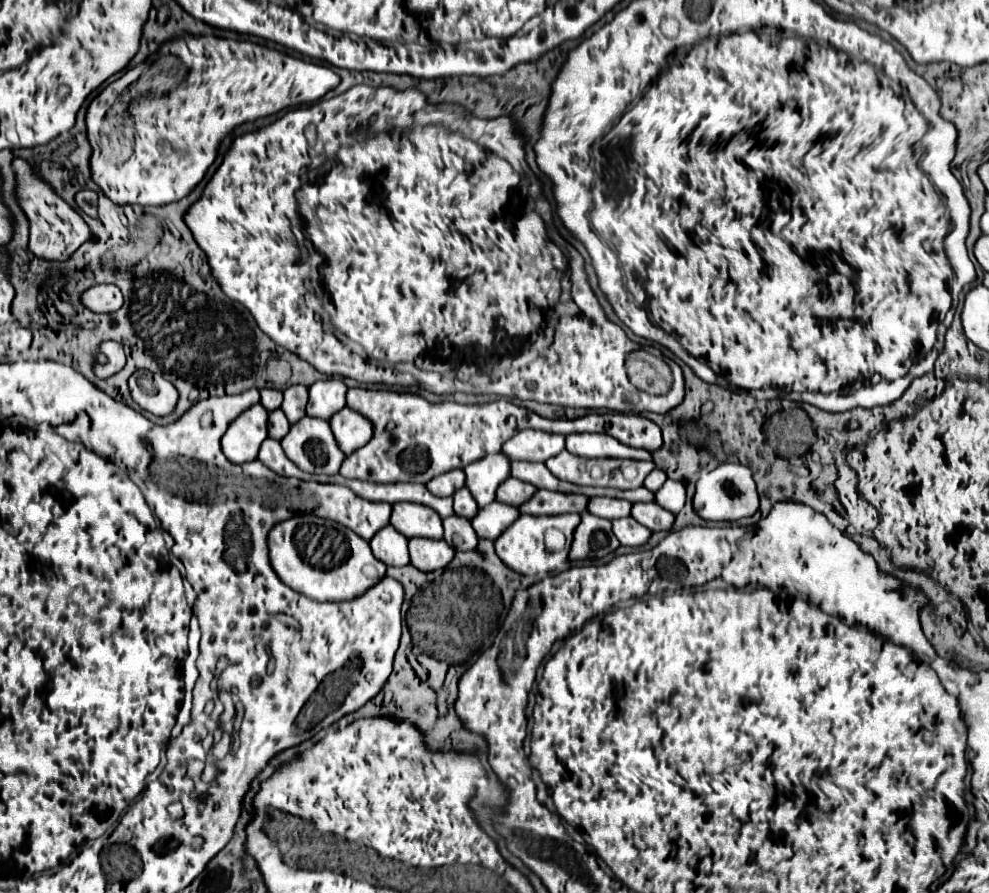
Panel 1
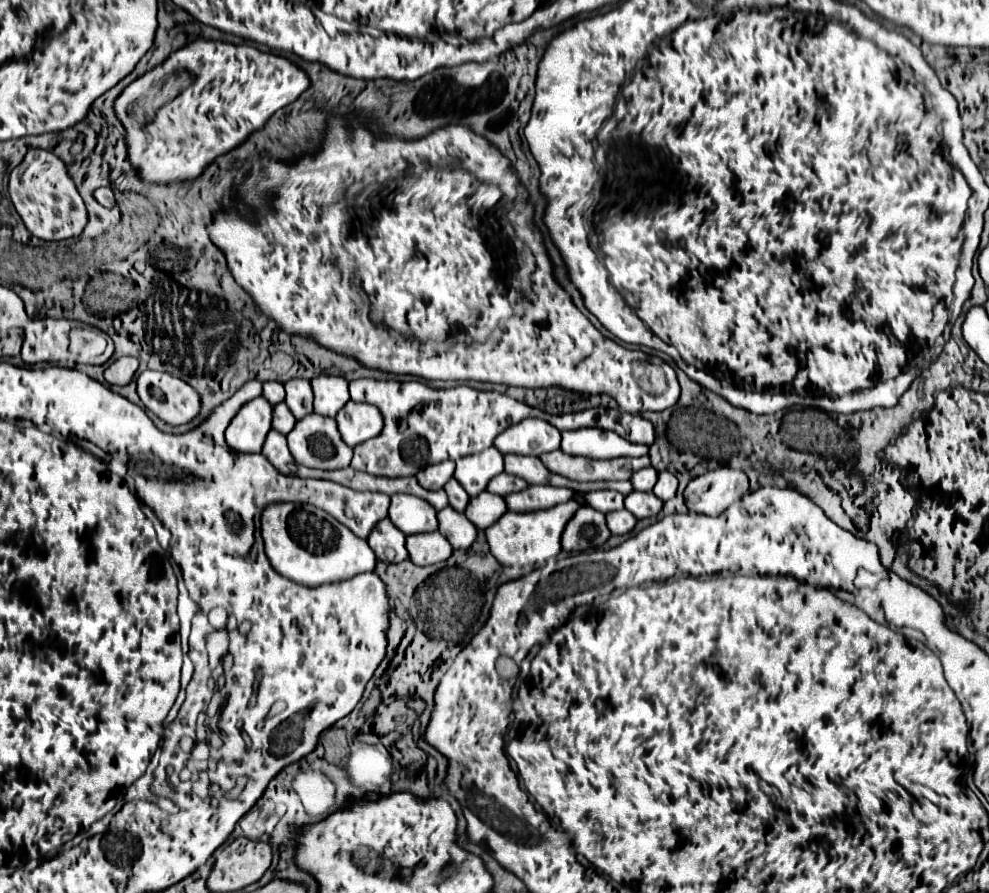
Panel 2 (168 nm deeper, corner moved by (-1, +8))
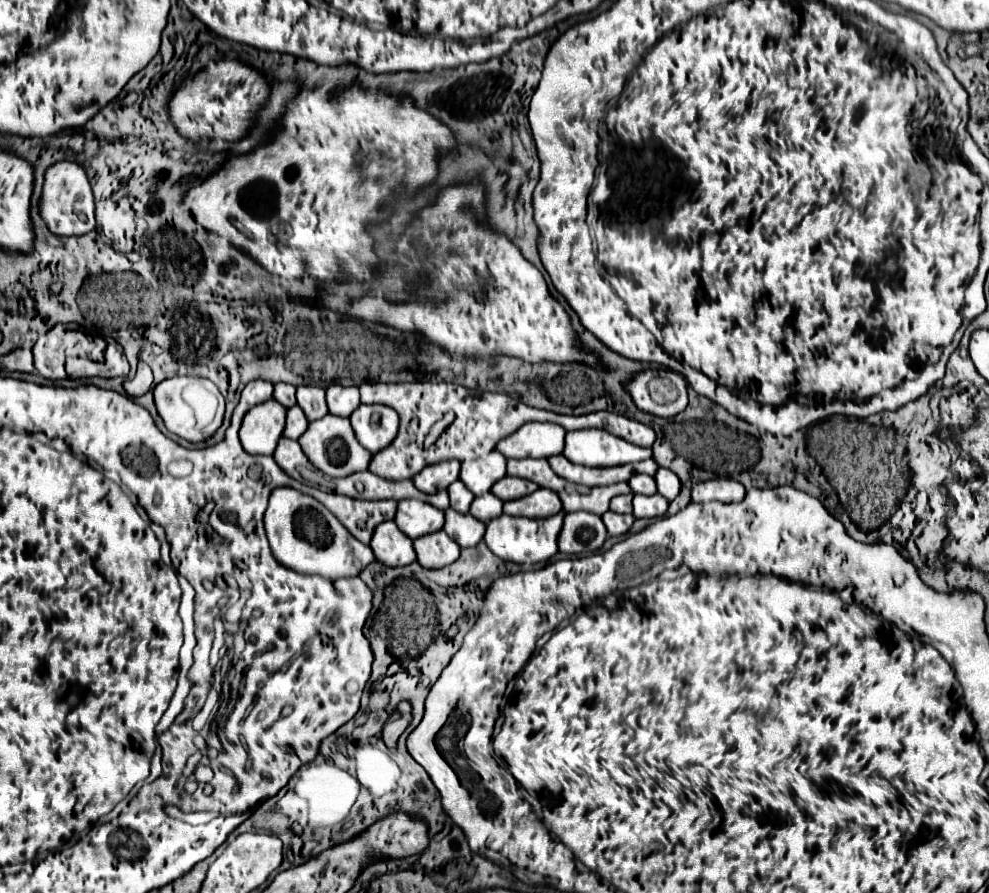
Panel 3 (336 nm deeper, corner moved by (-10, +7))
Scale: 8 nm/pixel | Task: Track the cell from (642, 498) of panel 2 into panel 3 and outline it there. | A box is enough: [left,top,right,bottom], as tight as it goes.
[633,494,669,518]

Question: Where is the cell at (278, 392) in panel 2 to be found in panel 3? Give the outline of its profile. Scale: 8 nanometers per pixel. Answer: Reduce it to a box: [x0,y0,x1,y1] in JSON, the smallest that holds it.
[273,384,297,408]

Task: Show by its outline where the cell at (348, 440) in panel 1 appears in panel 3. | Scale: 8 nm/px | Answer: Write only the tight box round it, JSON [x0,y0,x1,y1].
[351,404,399,454]

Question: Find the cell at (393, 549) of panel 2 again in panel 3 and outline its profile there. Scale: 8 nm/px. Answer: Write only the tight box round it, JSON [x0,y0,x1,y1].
[369,520,415,566]

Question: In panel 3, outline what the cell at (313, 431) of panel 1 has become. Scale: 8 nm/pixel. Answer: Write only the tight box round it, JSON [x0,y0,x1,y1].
[299,414,373,478]

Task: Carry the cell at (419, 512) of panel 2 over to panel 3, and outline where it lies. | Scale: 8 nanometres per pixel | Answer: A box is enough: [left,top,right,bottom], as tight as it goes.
[395,500,445,540]

